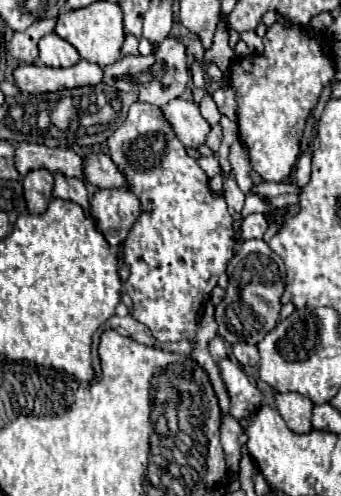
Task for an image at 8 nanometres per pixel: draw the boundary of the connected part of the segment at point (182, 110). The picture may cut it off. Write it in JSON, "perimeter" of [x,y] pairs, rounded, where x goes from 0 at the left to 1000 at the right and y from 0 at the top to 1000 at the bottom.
{"perimeter":[[[510,200],[475,220],[481,236],[499,244],[510,256],[522,280],[563,300],[581,300],[587,292],[604,288],[604,276],[616,268],[610,244],[587,232],[581,212],[545,200]]]}

